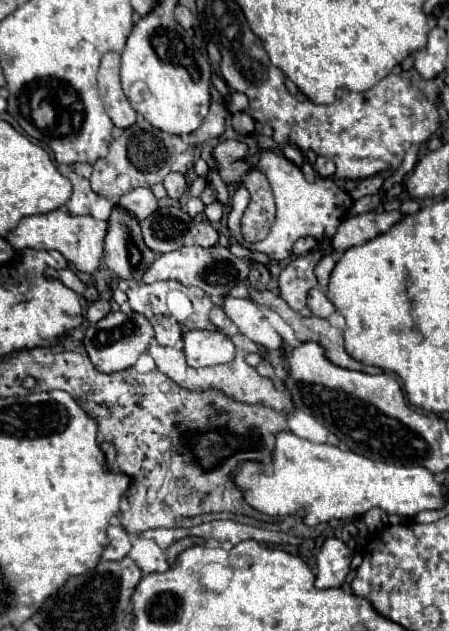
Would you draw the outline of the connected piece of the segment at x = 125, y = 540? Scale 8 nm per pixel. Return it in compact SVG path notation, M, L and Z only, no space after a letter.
M111 524L107 528L107 536L109 536L109 546L103 552L105 560L121 560L129 554L131 550L131 538L125 532L125 528L121 524Z

